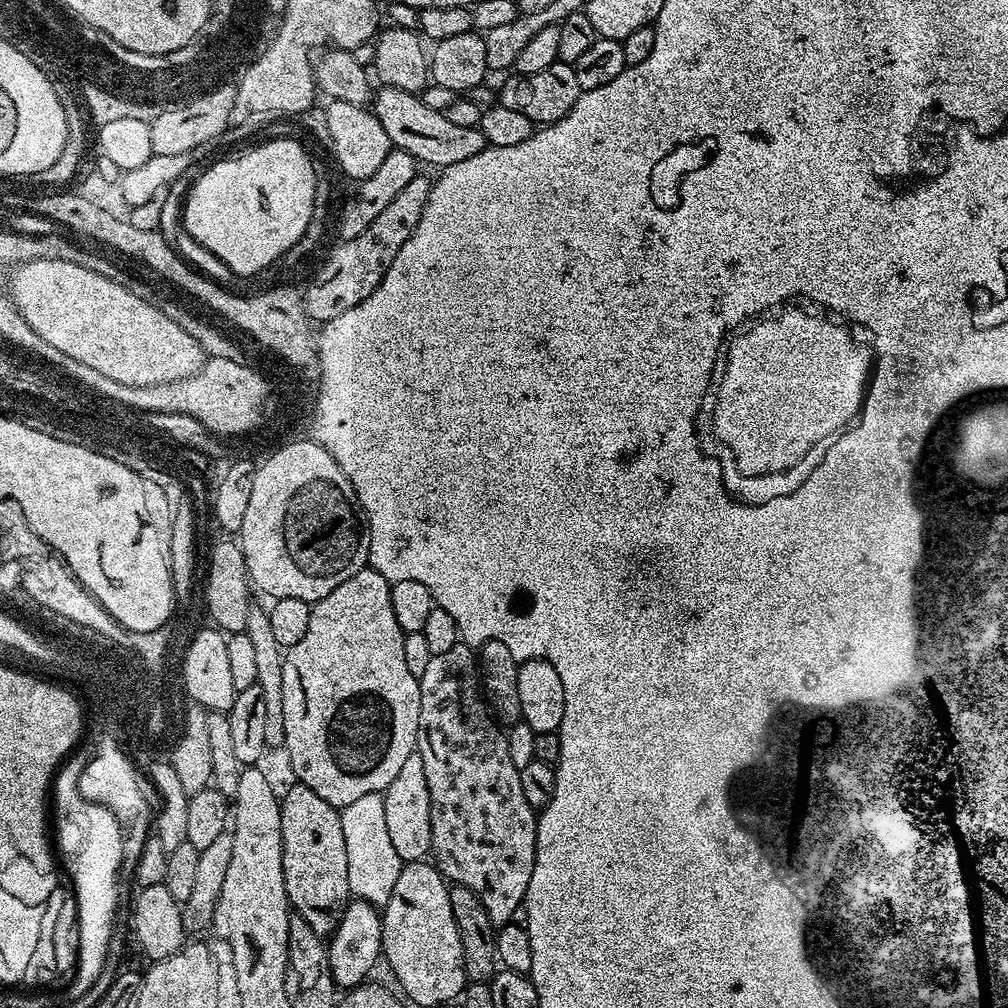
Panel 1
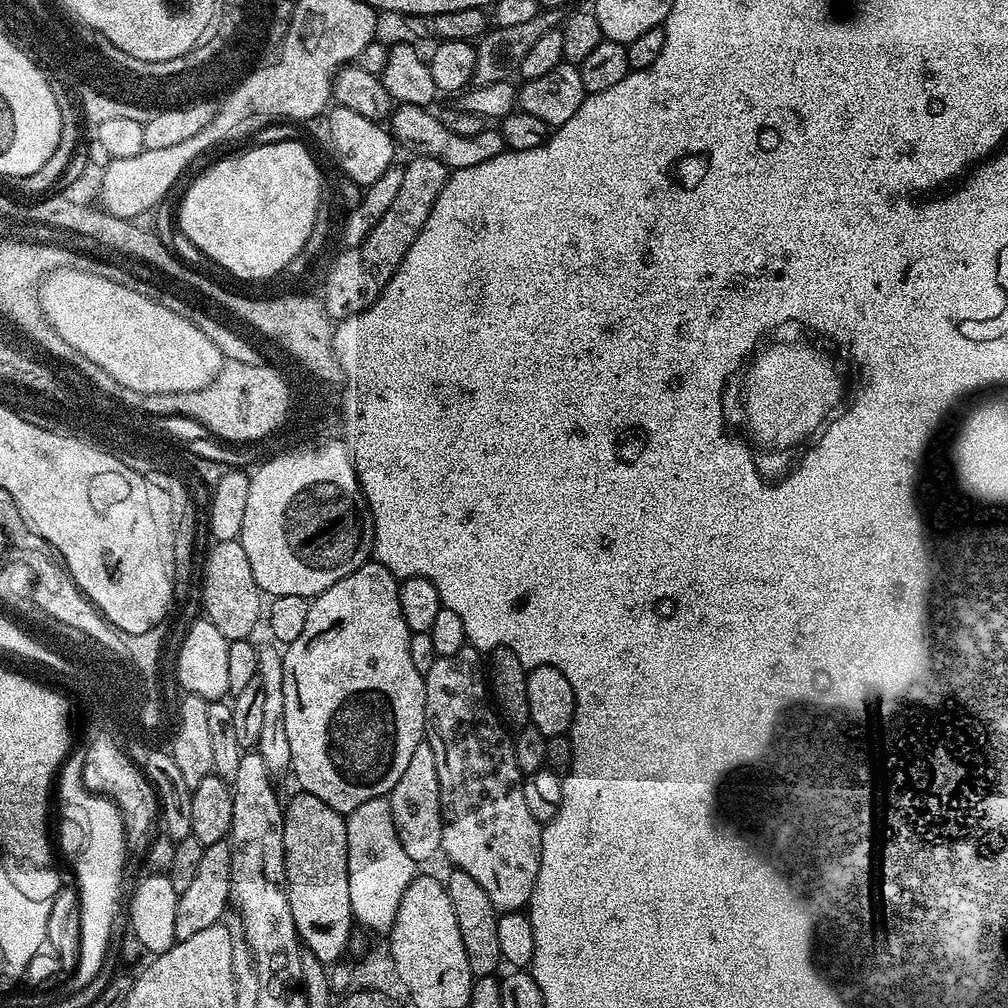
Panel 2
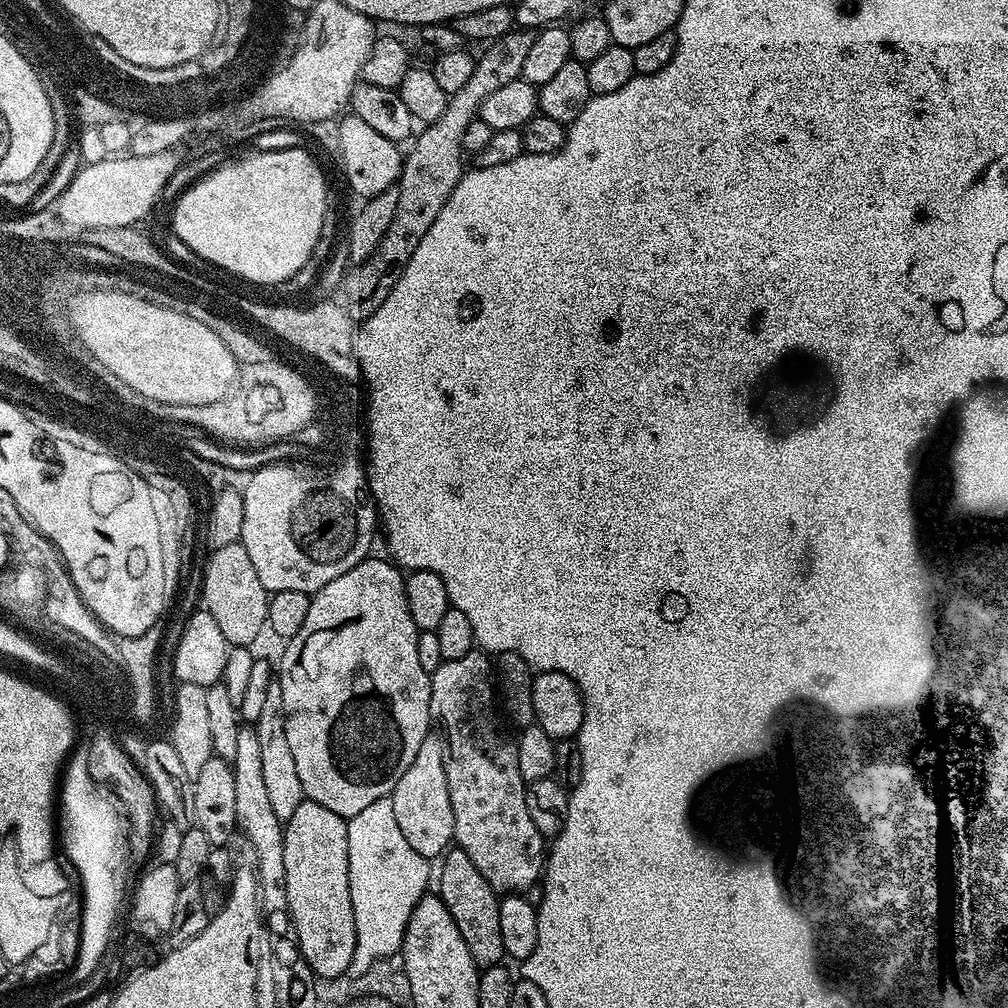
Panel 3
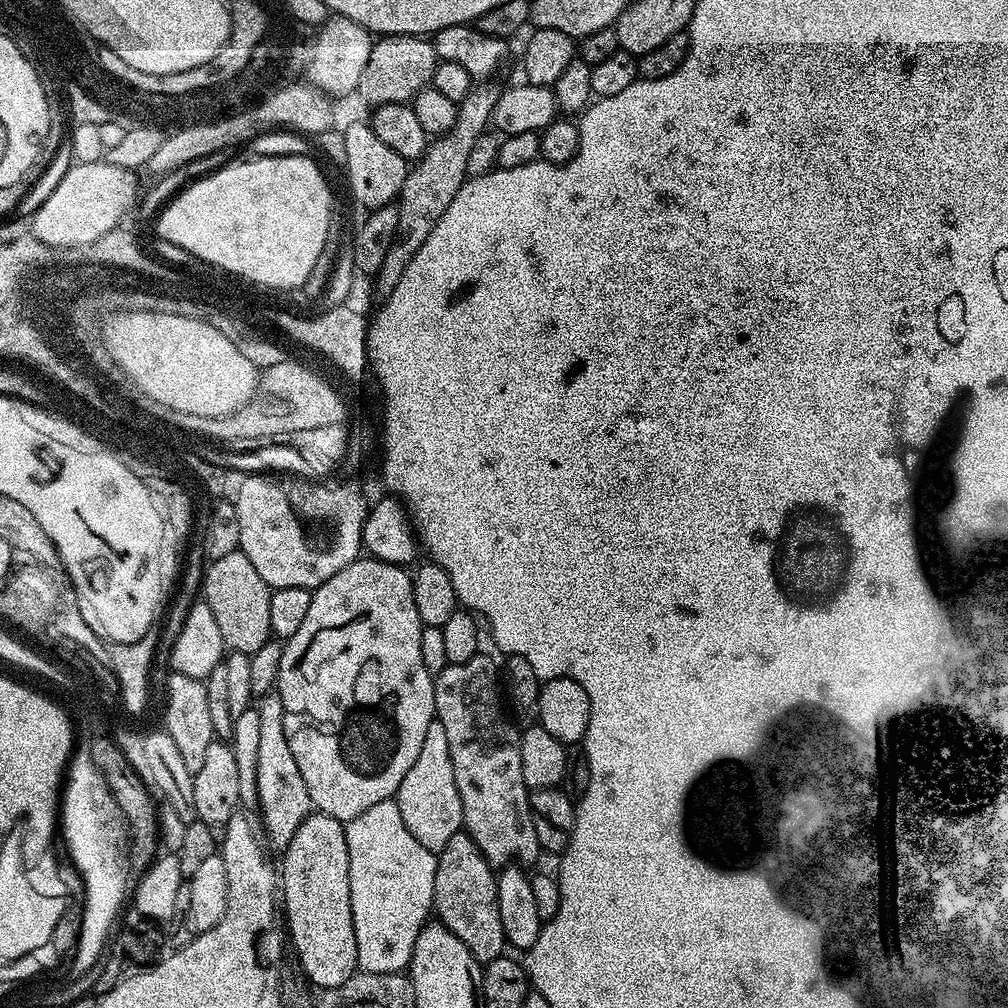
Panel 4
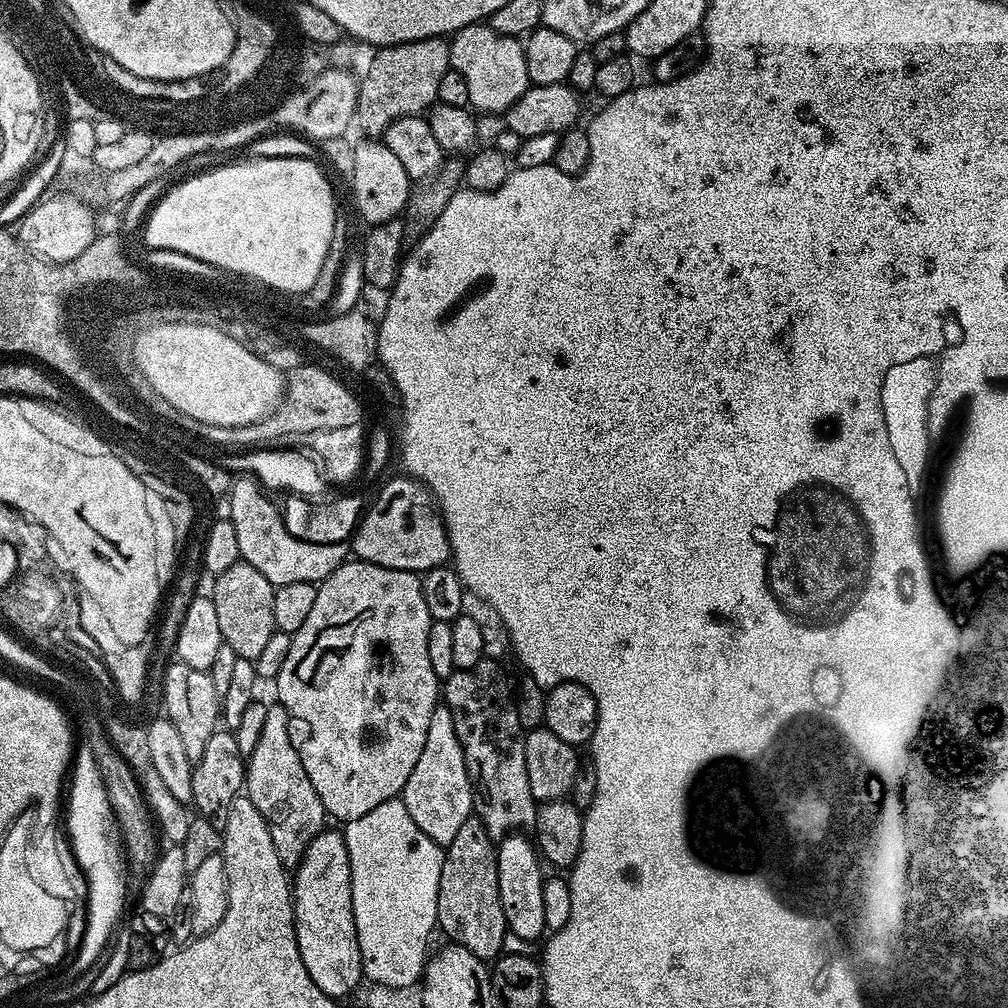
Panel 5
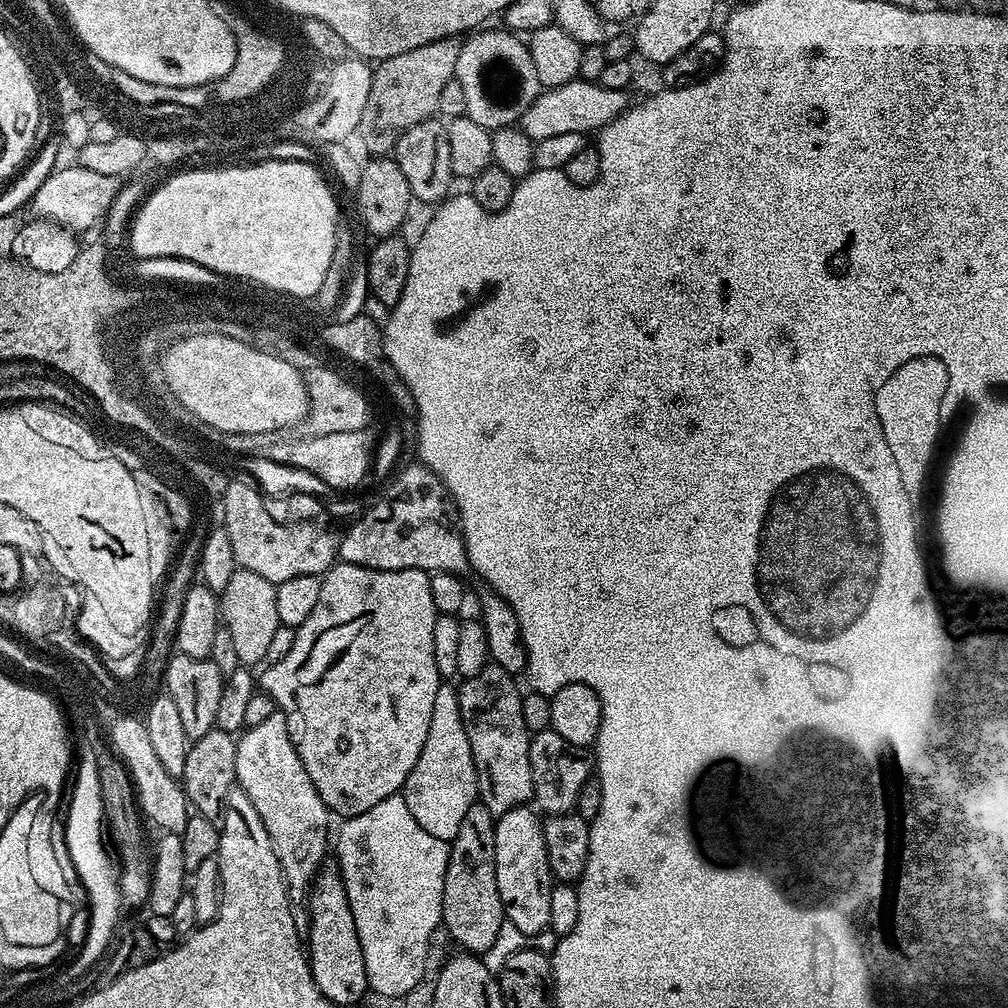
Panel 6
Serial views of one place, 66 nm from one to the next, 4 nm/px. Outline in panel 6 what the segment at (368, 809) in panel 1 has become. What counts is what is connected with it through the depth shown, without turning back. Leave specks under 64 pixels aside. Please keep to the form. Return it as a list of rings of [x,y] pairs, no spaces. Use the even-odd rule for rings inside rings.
[[[403,795],[382,798],[378,806],[370,806],[366,814],[347,817],[340,833],[334,836],[335,859],[340,877],[344,880],[346,898],[350,898],[350,914],[354,914],[354,926],[358,930],[358,942],[362,946],[362,958],[366,962],[366,978],[369,989],[387,996],[401,996],[425,979],[424,967],[428,964],[428,947],[432,935],[441,927],[442,890],[446,882],[449,841],[426,834],[422,826],[410,814]]]

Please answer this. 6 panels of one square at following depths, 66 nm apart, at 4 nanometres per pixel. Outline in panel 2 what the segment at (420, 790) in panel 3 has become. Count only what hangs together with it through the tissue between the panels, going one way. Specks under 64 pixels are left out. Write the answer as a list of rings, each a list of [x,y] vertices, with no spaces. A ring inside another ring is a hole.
[[[422,742],[418,750],[406,765],[402,778],[394,785],[387,797],[388,805],[394,818],[394,830],[398,834],[398,842],[402,842],[402,850],[410,854],[412,861],[424,866],[441,851],[442,814],[440,813],[440,787],[438,786],[438,766],[434,762],[434,750],[430,750],[427,742]]]

